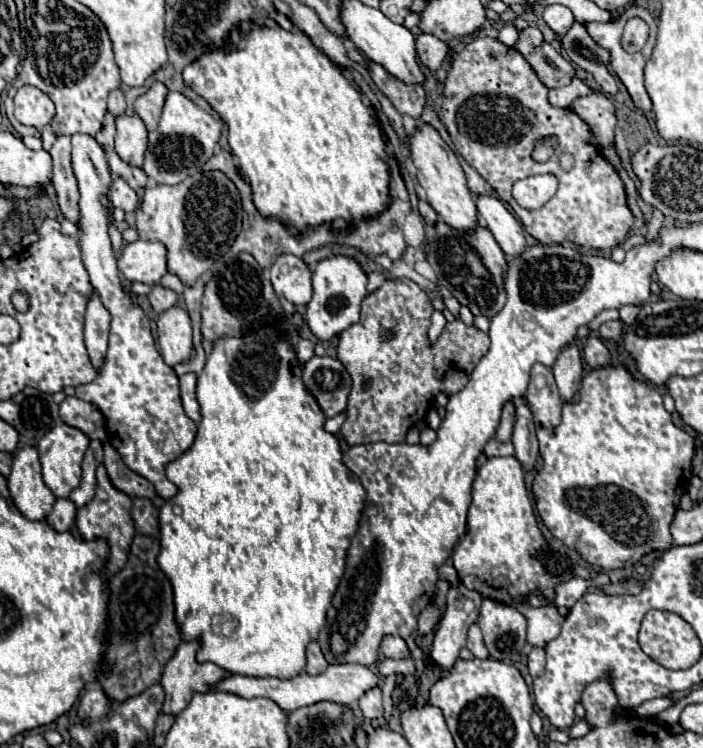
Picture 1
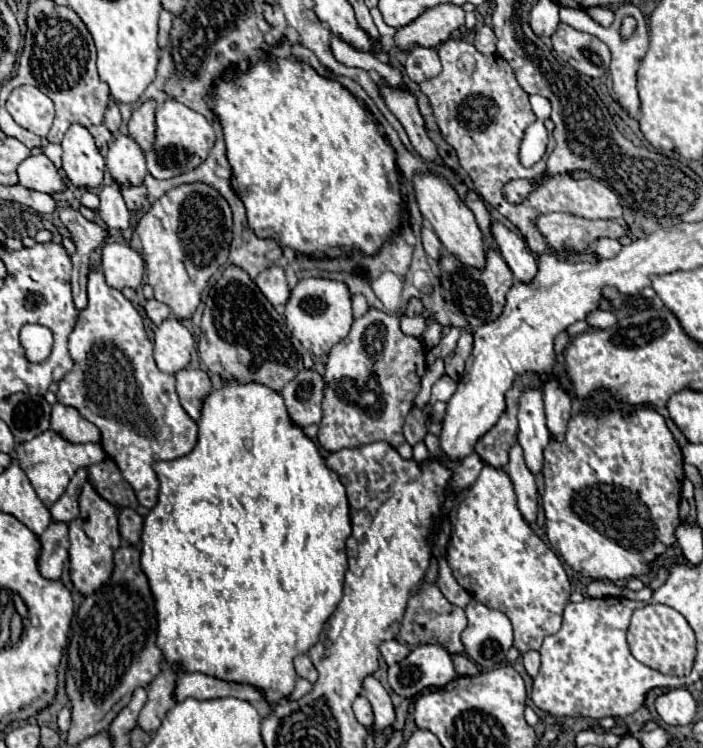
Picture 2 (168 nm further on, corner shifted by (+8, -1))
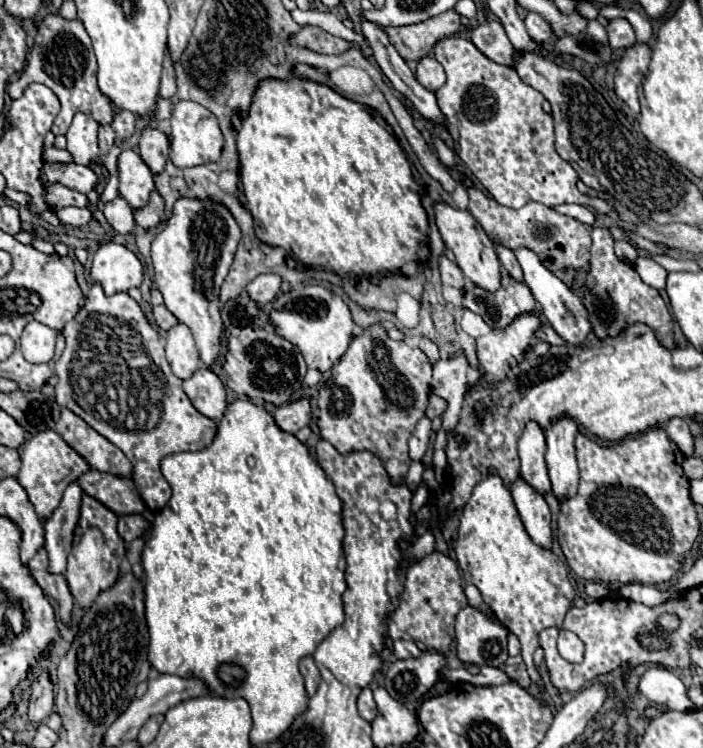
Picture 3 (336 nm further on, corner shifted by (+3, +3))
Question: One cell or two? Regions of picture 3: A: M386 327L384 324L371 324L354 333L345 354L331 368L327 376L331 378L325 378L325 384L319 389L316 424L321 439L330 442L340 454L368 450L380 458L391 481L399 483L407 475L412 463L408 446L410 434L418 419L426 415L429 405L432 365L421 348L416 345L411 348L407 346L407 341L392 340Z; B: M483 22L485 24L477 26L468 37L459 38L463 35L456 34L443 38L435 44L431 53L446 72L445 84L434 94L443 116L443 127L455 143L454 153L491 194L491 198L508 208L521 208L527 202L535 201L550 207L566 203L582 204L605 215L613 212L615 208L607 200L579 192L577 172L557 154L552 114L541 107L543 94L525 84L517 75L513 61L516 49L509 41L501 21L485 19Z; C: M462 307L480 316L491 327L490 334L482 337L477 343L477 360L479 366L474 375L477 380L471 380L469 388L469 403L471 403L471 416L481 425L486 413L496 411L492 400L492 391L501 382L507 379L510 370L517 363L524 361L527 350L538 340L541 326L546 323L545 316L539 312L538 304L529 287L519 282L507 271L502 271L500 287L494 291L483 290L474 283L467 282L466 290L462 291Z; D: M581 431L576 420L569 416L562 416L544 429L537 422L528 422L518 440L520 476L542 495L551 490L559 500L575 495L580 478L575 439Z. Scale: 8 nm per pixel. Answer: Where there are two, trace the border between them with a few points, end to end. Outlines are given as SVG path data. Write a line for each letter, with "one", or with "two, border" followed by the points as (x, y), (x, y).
A: one
B: two, border (468, 36), (488, 57), (498, 63), (513, 67)
C: two, border (538, 312), (527, 310), (524, 313), (519, 313), (507, 325), (492, 329)
D: two, border (544, 429), (546, 444), (544, 459), (552, 489)

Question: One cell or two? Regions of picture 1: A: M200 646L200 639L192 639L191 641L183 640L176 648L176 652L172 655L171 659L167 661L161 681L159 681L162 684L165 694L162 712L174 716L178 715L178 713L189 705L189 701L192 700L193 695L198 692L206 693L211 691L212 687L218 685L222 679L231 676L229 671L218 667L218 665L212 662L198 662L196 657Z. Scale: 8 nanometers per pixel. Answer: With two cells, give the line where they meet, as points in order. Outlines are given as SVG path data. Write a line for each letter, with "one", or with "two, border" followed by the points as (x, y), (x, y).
A: one

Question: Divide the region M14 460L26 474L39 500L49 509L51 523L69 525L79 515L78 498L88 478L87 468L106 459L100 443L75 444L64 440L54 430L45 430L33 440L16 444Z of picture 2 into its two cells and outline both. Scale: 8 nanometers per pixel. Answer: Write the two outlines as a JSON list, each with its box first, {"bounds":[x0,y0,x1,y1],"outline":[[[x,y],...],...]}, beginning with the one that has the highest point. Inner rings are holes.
[{"bounds":[14,430,106,509],"outline":[[[45,430],[33,440],[16,444],[14,449],[14,460],[18,461],[20,468],[26,474],[30,485],[34,488],[39,500],[49,509],[64,495],[64,492],[80,468],[89,468],[94,464],[106,459],[105,452],[100,443],[75,444],[64,440],[54,430]]]},{"bounds":[49,468,88,525],"outline":[[[80,468],[70,479],[64,495],[49,508],[51,523],[63,523],[69,525],[79,515],[78,498],[81,487],[88,478],[87,468]]]}]

